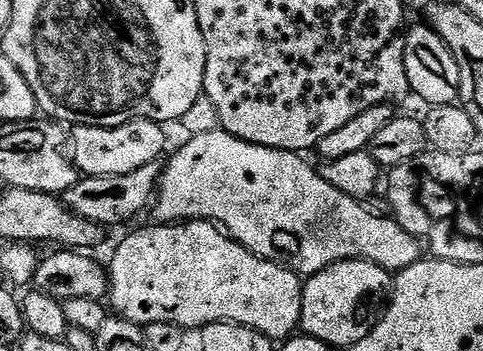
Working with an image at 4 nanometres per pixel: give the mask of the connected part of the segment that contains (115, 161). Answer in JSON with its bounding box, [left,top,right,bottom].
[69,120,166,176]

